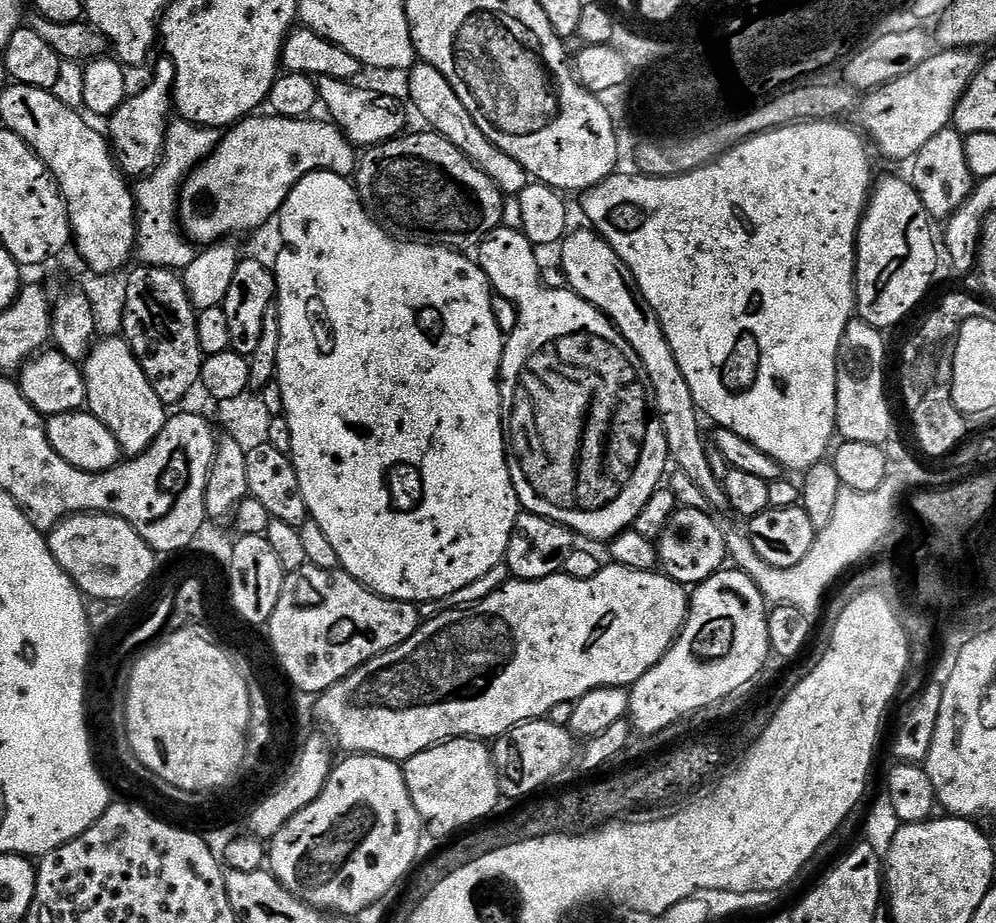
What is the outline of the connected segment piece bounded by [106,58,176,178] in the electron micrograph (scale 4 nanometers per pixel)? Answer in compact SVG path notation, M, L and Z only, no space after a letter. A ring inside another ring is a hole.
M161 58L156 64L156 73L153 74L152 81L141 92L133 91L124 104L118 106L115 114L107 117L106 136L110 141L114 159L125 177L143 177L160 161L160 154L164 150L166 121L169 119L168 111L171 113L174 108L172 83L175 77L176 71L171 60Z

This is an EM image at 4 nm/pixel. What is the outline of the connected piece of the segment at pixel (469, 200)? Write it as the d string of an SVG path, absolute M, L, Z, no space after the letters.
M431 130L413 136L401 134L385 144L375 145L359 157L354 173L354 187L369 216L397 238L439 244L457 250L475 249L494 229L501 227L506 197L487 174L454 142Z

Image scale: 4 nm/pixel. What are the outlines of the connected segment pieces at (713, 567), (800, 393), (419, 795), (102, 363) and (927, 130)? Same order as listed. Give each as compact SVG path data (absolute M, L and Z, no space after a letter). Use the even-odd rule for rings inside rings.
M677 507L676 513L670 518L670 522L666 522L660 539L655 541L658 564L665 576L677 580L679 584L695 586L706 582L706 578L710 578L725 567L729 557L724 534L720 529L720 524L717 521L712 521L710 517L708 512L702 510Z
M839 119L808 120L804 124L791 124L766 134L751 136L746 142L731 148L725 156L717 156L713 163L690 174L672 178L613 174L601 184L589 188L582 196L584 216L589 220L585 221L604 237L618 258L626 262L630 274L634 274L636 284L640 287L640 293L656 311L658 322L666 334L666 342L670 342L678 370L682 370L682 378L686 378L686 386L690 386L697 409L707 419L709 416L713 425L746 438L746 442L754 442L762 454L770 454L770 458L774 458L784 470L807 470L825 459L837 435L836 363L842 336L846 334L846 326L854 319L856 312L856 235L874 187L873 149L869 141L855 127L852 129L850 125L840 123L844 122Z
M483 739L445 740L422 750L422 754L414 754L414 758L403 761L402 767L420 819L440 836L451 837L469 826L487 821L502 801L502 777L496 770L491 747Z
M123 338L97 339L92 344L87 359L83 361L82 371L88 395L87 411L91 412L94 418L98 418L98 422L102 422L106 430L110 430L110 434L114 434L120 451L125 457L131 458L143 454L156 441L158 434L162 434L166 419L166 405L158 398L158 394L154 394L154 386L150 386L150 378L146 378L127 340Z
M950 48L931 54L917 69L894 78L863 97L858 109L859 127L874 144L876 139L875 147L880 147L890 159L911 161L922 146L934 138L934 134L945 131L952 124L952 115L962 94L980 69L980 55L979 51L963 48Z

